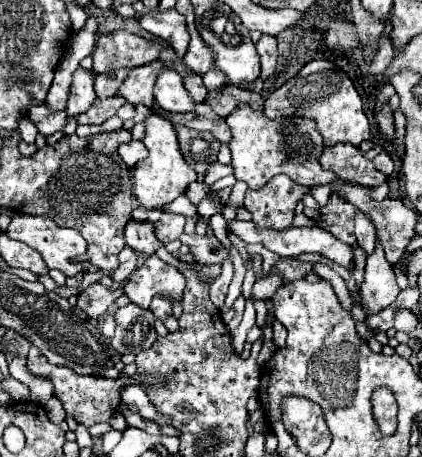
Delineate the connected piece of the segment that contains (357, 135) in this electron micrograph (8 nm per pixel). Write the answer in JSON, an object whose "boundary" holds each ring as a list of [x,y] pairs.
{"boundary":[[[324,59],[306,63],[298,75],[294,75],[280,89],[276,89],[264,101],[264,115],[268,119],[276,119],[276,117],[312,119],[324,139],[324,147],[332,147],[340,141],[358,147],[362,141],[370,139],[370,125],[362,109],[362,99],[356,93],[352,81],[348,79],[346,73],[332,69],[332,65],[328,65],[328,61]]]}

